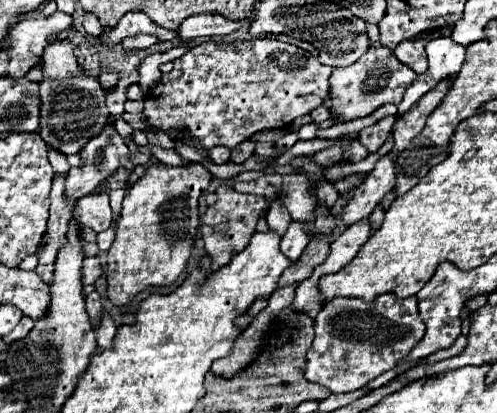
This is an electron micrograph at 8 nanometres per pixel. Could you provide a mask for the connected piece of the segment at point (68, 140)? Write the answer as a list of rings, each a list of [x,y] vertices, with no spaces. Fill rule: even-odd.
[[[53,41],[45,47],[43,53],[43,81],[41,81],[41,125],[39,125],[39,135],[43,141],[69,155],[69,153],[79,153],[79,149],[85,145],[85,139],[97,135],[101,131],[101,123],[109,117],[109,111],[105,107],[103,91],[95,93],[95,79],[87,77],[83,69],[79,67],[71,41]]]

